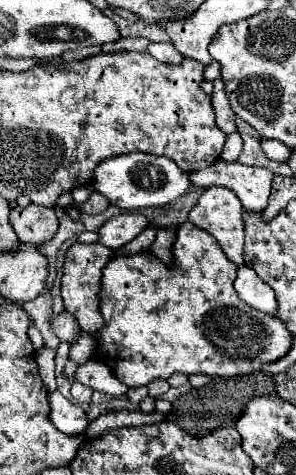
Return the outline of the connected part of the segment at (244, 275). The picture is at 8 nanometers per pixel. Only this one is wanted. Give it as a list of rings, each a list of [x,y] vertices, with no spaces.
[[[243,265],[239,267],[235,279],[235,291],[253,309],[263,311],[267,315],[277,315],[275,291],[265,281],[261,281],[251,267],[243,267]]]

